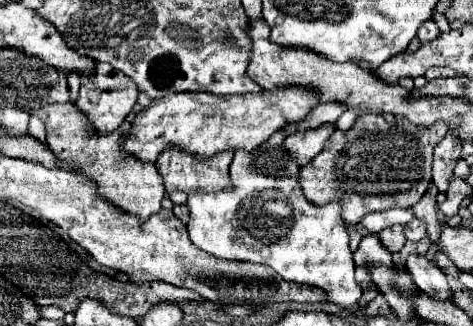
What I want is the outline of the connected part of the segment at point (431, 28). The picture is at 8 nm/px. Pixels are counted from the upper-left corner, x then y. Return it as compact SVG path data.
M427 20L427 22L421 24L421 28L419 28L419 32L417 32L417 38L419 38L421 42L427 42L427 40L433 40L435 34L439 34L439 28L435 26L433 20Z

